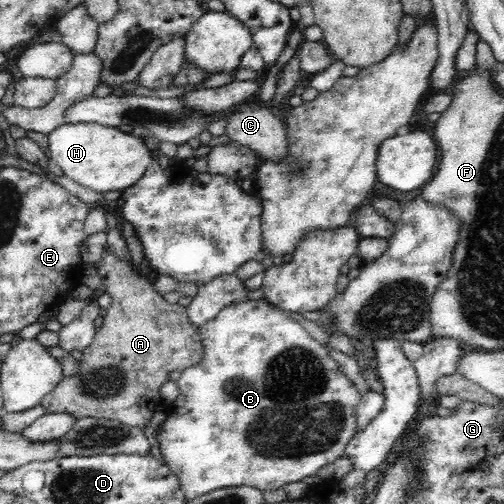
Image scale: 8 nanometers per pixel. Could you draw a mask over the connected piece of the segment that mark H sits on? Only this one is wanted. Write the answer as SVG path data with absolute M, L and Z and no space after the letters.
M66 123L47 134L52 160L64 171L66 178L96 192L114 192L136 184L146 173L152 160L144 140L118 127L92 123Z

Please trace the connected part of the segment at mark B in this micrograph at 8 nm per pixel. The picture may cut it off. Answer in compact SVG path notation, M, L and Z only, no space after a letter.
M266 299L236 302L226 306L199 329L203 357L199 363L185 368L177 380L179 395L166 407L166 419L155 432L162 457L180 481L188 502L206 492L231 486L251 486L262 490L282 488L284 484L301 481L306 476L315 475L322 466L333 463L345 455L345 448L356 434L356 411L361 401L356 385L338 369L338 363L330 357L329 349L316 341L300 322L292 319L288 311L283 311Z

